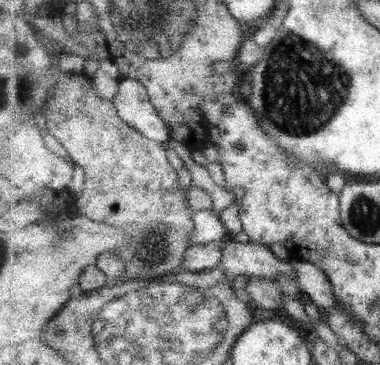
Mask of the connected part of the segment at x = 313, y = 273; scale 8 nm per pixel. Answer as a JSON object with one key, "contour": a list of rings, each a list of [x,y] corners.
{"contour":[[[291,259],[297,275],[297,284],[309,302],[319,309],[327,310],[338,306],[329,277],[316,264],[301,259]]]}

